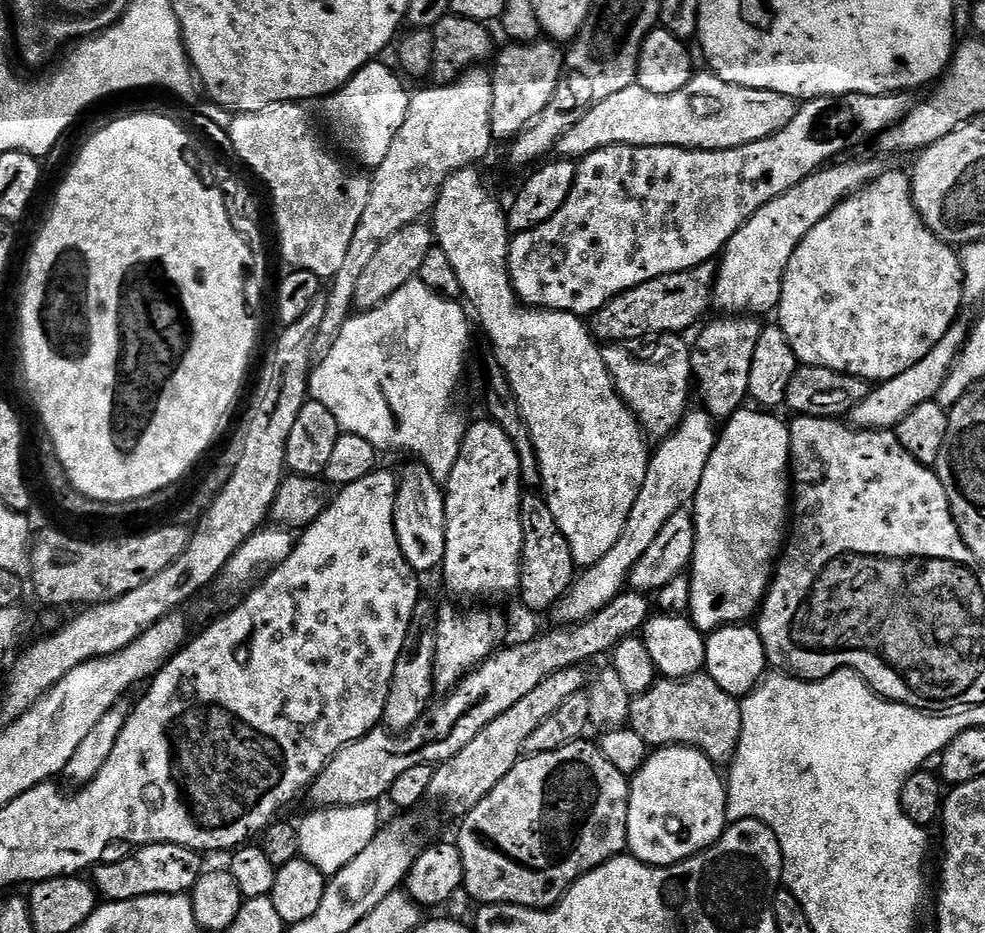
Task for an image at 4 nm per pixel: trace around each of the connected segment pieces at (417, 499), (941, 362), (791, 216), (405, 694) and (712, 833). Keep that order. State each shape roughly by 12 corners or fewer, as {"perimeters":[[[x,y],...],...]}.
{"perimeters":[[[415,462],[400,474],[395,532],[418,574],[444,558],[444,491]],[[960,322],[922,362],[873,387],[851,412],[892,430],[931,405],[968,340]],[[821,168],[766,202],[718,264],[721,313],[779,309],[802,238],[882,171]],[[420,599],[386,698],[397,734],[434,700],[437,605]],[[697,748],[655,749],[630,780],[627,851],[669,868],[729,823]]]}

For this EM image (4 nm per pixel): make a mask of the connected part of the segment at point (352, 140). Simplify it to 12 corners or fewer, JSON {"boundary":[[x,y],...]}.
{"boundary":[[380,63],[335,97],[336,132],[368,170],[386,162],[410,99]]}

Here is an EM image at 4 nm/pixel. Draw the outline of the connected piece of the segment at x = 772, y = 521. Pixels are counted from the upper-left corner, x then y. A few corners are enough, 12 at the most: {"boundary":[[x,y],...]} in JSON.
{"boundary":[[745,406],[694,501],[690,619],[757,615],[790,520],[788,424]]}

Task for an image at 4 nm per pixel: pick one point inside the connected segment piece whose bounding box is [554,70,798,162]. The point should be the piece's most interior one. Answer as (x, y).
(709, 113)

